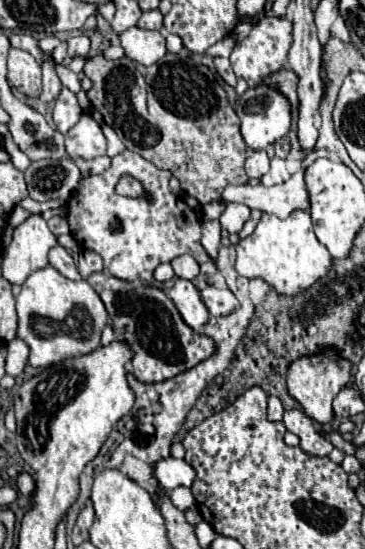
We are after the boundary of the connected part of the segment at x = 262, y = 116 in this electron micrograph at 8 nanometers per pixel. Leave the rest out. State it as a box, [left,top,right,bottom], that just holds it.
[235,86,291,150]

